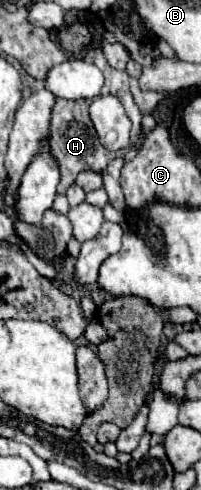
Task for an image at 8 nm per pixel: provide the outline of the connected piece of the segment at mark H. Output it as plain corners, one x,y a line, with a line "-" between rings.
57,98
55,106
53,106
49,140
51,140
53,156
57,158
59,168
61,168
61,182
59,182
59,188
57,188
59,192
65,192
75,182
79,172
83,172
83,170
103,172
105,166
115,158
113,152
105,150
99,144
97,134
93,130
93,124
89,120
87,108
89,108
89,100
63,100
63,98

